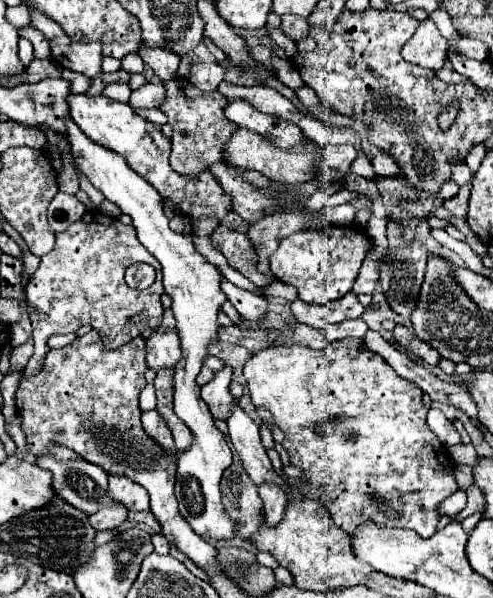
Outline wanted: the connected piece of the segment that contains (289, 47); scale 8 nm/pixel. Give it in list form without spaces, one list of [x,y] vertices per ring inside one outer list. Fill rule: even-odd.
[[[276,28],[276,30],[268,30],[268,34],[270,34],[270,38],[286,52],[286,58],[288,60],[292,60],[294,56],[296,56],[296,52],[298,52],[298,48],[296,48],[296,42],[292,42],[280,28]]]

